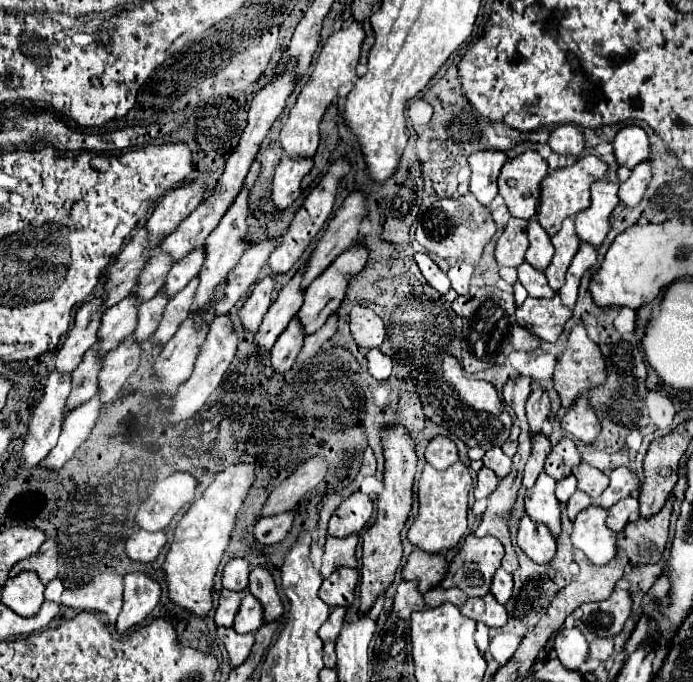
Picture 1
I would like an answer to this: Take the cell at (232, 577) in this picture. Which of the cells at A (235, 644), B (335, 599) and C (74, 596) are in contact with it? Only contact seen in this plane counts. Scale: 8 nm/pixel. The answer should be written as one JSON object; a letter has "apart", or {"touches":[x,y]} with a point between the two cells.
{"A":"apart","B":"apart","C":"apart"}

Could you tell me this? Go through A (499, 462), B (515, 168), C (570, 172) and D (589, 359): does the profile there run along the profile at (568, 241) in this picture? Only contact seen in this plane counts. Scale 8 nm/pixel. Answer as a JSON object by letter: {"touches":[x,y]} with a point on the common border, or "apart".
{"A":"apart","B":"apart","C":{"touches":[561,225]},"D":"apart"}

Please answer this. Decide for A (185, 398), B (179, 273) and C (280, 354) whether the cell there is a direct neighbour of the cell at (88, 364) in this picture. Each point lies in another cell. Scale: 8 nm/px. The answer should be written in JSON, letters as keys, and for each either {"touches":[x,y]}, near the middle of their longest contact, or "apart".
{"A":"apart","B":"apart","C":"apart"}

